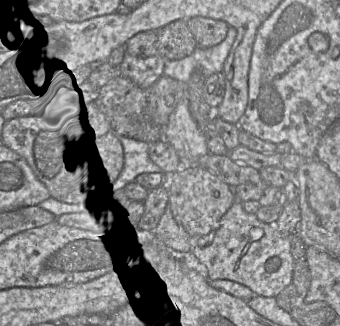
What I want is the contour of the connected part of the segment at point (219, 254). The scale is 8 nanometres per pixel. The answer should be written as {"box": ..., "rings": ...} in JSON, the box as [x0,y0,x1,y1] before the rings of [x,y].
{"box":[192,200,294,297],"rings":[[[235,200],[220,221],[210,245],[194,247],[192,254],[206,268],[209,280],[229,280],[248,287],[256,296],[276,297],[292,281],[294,260],[290,252],[290,238],[274,224],[258,220],[255,214],[243,210],[242,202]]]}

